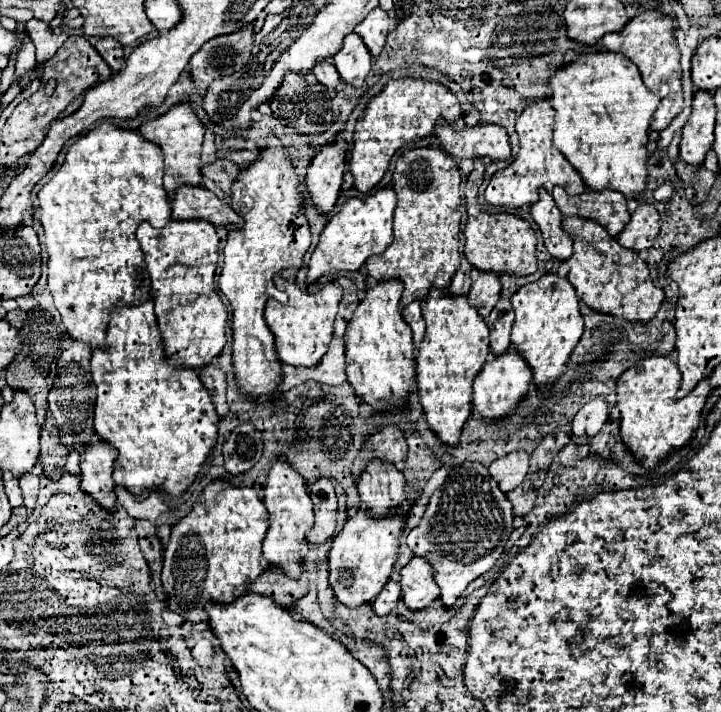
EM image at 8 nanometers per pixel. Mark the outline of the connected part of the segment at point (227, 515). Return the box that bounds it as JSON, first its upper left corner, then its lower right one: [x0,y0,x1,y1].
[161,480,269,624]

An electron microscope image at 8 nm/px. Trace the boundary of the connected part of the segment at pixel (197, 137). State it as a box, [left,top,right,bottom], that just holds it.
[139,104,205,200]

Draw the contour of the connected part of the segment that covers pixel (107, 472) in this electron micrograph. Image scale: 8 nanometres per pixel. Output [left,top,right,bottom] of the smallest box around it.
[81,442,115,512]

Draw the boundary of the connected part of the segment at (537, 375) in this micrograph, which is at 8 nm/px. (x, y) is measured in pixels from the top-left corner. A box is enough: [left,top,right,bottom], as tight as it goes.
[511,274,583,392]

